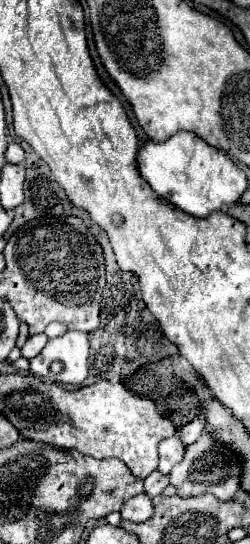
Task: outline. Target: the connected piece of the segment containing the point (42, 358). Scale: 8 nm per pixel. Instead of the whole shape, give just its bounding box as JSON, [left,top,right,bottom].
[30,331,88,385]

